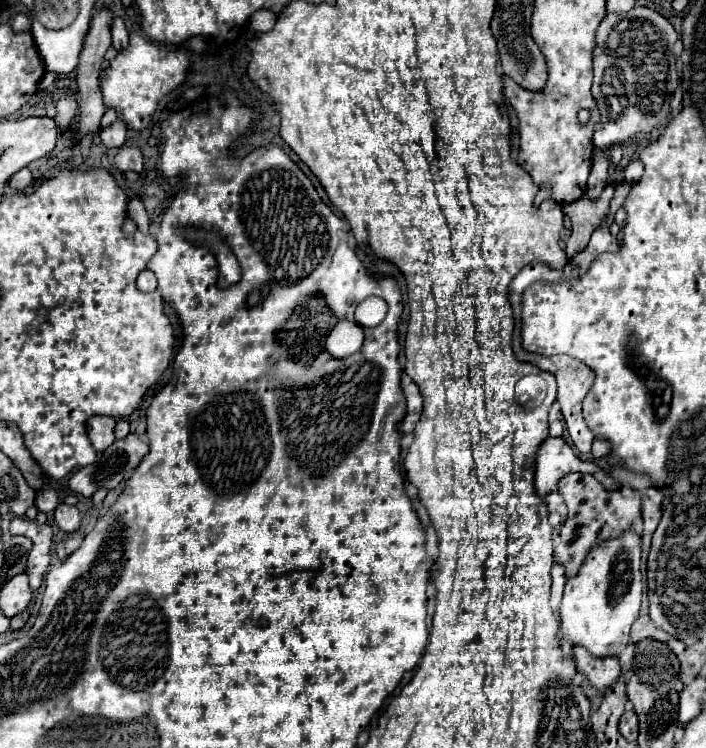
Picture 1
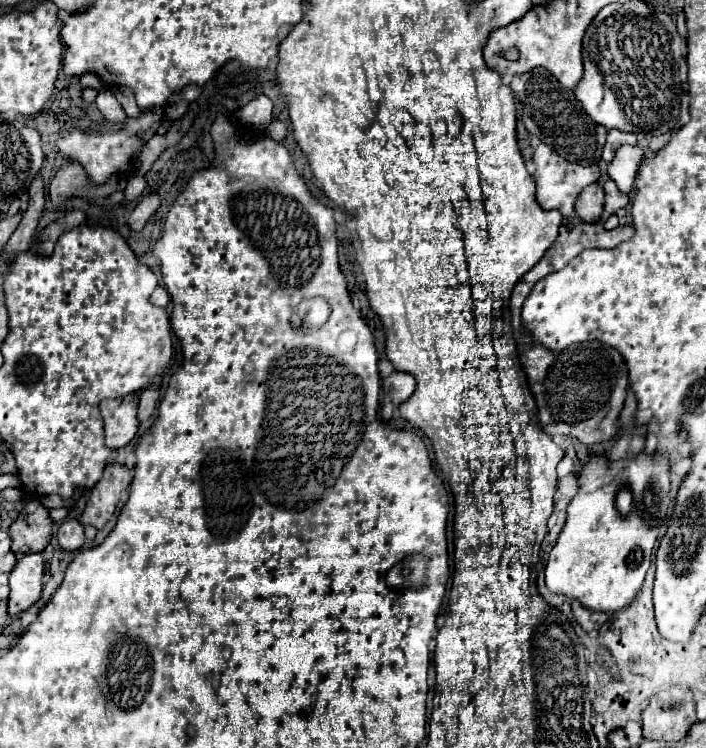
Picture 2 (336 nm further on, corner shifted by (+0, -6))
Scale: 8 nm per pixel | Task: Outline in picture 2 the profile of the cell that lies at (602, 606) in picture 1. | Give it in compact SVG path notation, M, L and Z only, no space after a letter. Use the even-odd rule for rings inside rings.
M641 452L635 460L619 460L615 464L613 462L599 464L597 458L591 458L591 462L577 472L577 476L579 476L579 492L567 506L567 522L549 554L545 568L545 582L549 592L577 600L593 612L617 614L637 598L651 562L653 546L661 536L661 526L665 530L669 514L667 512L669 462L667 456L661 458L645 456L645 452ZM621 488L629 488L629 492L633 494L633 510L627 518L623 518L615 506L615 498Z

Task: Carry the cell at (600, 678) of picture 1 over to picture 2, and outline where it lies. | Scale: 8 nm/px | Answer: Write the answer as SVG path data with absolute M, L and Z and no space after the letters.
M571 604L573 608L573 616L577 620L577 624L585 630L585 632L597 632L597 628L601 628L609 618L607 614L597 614L597 612L591 612L587 608L583 608L581 604Z

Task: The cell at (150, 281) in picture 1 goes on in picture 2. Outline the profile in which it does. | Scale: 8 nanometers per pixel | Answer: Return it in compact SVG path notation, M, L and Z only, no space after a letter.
M157 286L157 288L155 288L155 292L151 294L149 302L151 302L151 304L155 304L155 306L165 308L165 306L169 304L169 294L167 294L167 290L165 290L163 286Z

